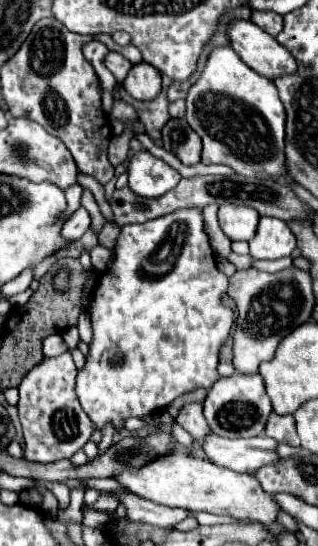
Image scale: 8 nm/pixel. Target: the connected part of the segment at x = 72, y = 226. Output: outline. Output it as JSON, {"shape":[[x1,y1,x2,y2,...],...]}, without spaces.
{"shape":[[80,207,76,213,72,213,72,217,70,217,70,221,64,225,62,233,64,233,64,237,76,241,76,239,80,239,80,237,84,235,84,231,86,231,88,227,90,227,90,215,88,215,88,211,86,211,84,207]]}

